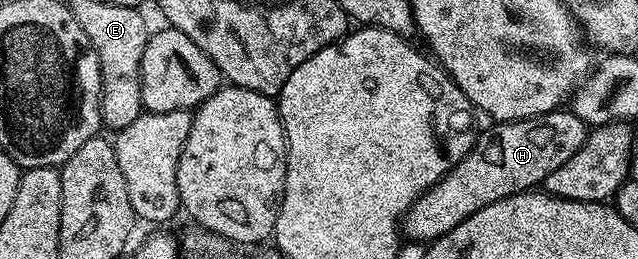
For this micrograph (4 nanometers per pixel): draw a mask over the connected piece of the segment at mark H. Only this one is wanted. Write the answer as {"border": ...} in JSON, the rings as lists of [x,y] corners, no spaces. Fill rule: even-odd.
{"border":[[[561,107],[550,111],[546,115],[538,115],[530,119],[522,119],[521,121],[505,121],[496,123],[491,126],[493,129],[488,129],[484,134],[475,138],[472,150],[468,152],[461,161],[454,165],[440,182],[434,187],[430,187],[414,204],[408,208],[408,213],[402,222],[402,233],[409,242],[431,243],[436,241],[442,235],[446,235],[446,231],[454,231],[454,227],[458,227],[458,223],[462,223],[462,219],[470,219],[470,215],[474,215],[474,211],[482,211],[482,207],[490,207],[490,203],[494,203],[498,199],[506,199],[515,193],[527,193],[535,190],[537,187],[543,186],[546,175],[550,175],[550,171],[558,171],[558,167],[562,167],[562,163],[566,163],[566,159],[571,159],[578,152],[578,147],[582,147],[582,143],[586,143],[590,127],[582,119],[578,119],[578,115],[572,113],[571,108]]]}

